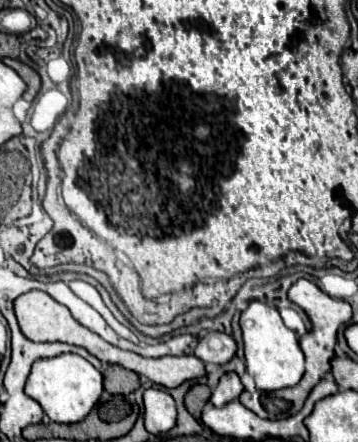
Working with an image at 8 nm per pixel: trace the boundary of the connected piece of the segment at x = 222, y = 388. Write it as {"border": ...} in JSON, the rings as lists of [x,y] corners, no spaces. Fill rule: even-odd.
{"border":[[[229,371],[229,373],[225,373],[225,375],[219,379],[217,387],[213,389],[211,403],[213,403],[215,407],[223,407],[225,403],[229,403],[229,401],[237,399],[241,391],[243,391],[243,385],[241,385],[241,381],[239,381],[237,373]]]}

